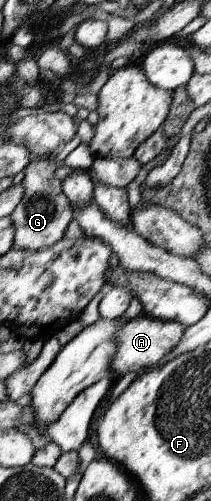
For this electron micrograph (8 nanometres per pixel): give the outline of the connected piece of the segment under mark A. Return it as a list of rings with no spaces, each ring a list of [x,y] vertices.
[[[140,314],[133,319],[127,320],[124,326],[120,326],[114,334],[116,342],[116,356],[110,366],[111,378],[117,380],[128,372],[148,368],[162,360],[170,350],[174,350],[178,340],[184,334],[185,326],[176,321],[160,320]]]

